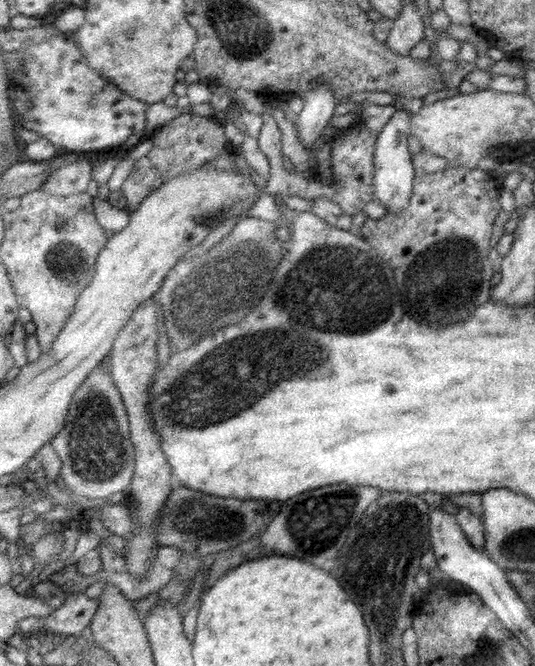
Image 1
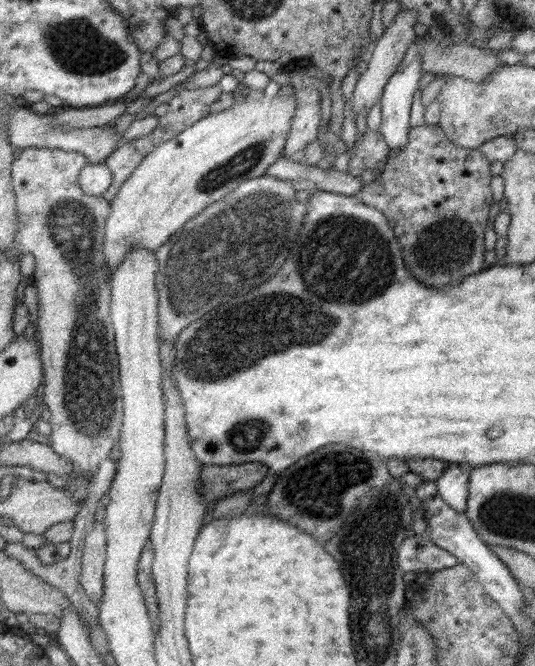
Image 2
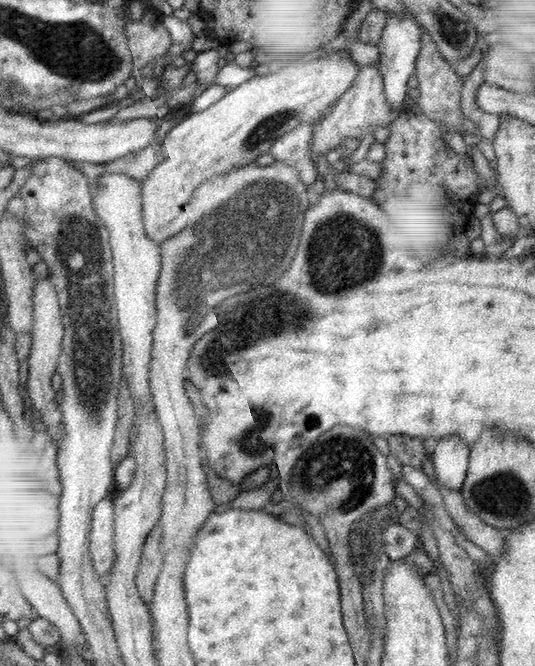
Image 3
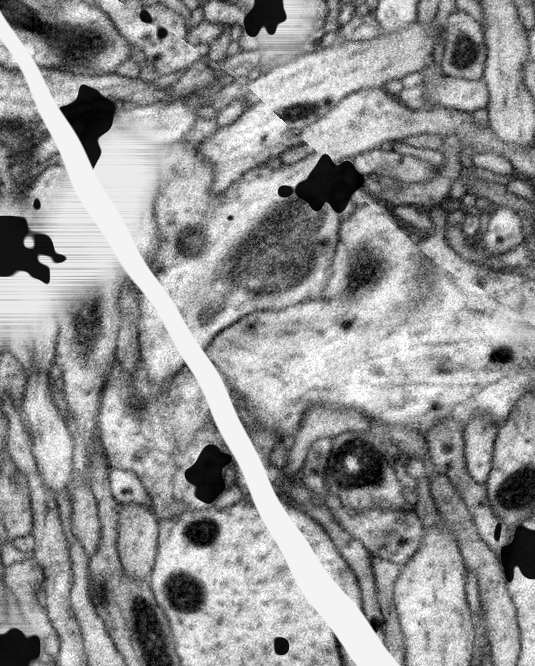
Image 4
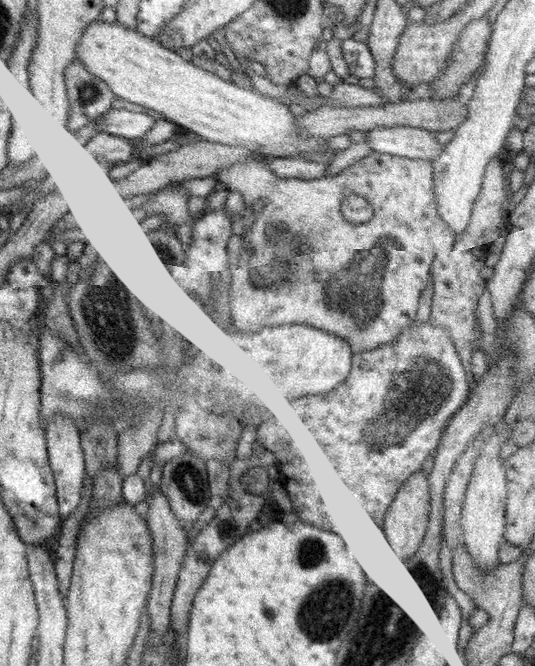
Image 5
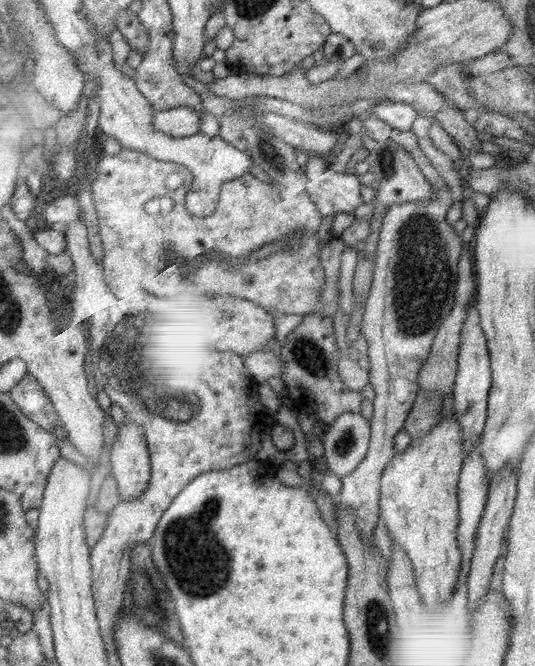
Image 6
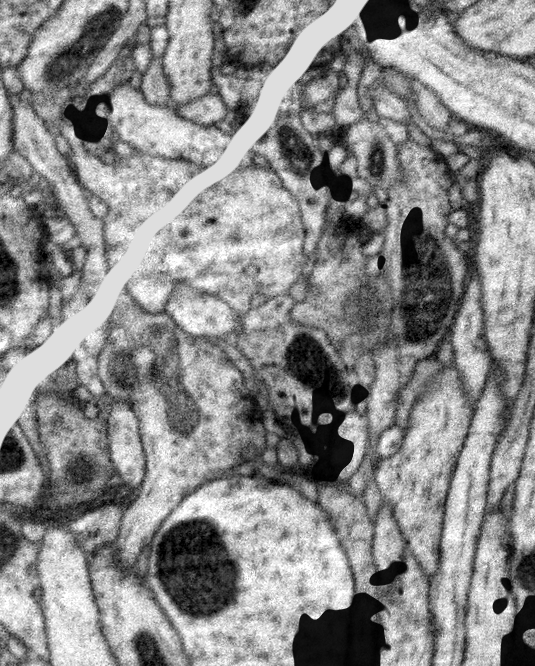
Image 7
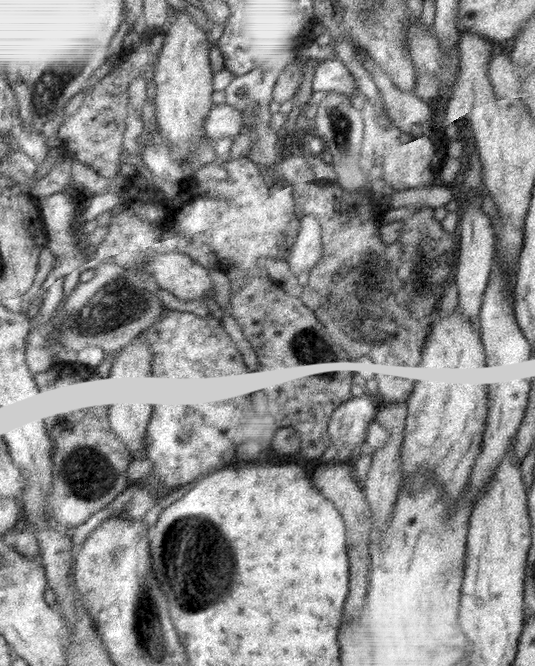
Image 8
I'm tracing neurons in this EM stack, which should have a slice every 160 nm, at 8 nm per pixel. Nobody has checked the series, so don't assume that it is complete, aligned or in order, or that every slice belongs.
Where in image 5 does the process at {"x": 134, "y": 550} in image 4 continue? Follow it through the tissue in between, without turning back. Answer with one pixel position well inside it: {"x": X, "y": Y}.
{"x": 406, "y": 525}

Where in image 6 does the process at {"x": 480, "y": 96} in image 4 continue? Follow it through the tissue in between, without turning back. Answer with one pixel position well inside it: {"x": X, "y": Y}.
{"x": 399, "y": 116}

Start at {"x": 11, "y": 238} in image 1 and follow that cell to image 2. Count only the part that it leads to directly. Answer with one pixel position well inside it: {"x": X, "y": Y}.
{"x": 64, "y": 229}

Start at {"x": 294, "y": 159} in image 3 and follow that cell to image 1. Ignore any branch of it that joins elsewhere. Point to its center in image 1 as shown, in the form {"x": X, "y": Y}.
{"x": 318, "y": 104}

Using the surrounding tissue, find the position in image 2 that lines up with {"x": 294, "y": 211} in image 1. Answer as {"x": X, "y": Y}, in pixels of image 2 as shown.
{"x": 296, "y": 178}

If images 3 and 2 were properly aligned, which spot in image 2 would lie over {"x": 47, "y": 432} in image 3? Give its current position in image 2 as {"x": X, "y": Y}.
{"x": 44, "y": 423}

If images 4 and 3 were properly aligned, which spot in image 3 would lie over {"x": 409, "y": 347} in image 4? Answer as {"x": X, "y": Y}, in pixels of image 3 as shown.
{"x": 389, "y": 337}

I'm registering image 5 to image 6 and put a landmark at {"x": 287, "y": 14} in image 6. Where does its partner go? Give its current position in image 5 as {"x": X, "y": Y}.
{"x": 259, "y": 28}

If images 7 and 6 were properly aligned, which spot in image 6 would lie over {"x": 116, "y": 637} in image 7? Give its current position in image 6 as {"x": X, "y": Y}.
{"x": 116, "y": 623}

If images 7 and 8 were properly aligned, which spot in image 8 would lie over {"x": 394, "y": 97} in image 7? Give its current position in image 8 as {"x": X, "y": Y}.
{"x": 371, "y": 84}

